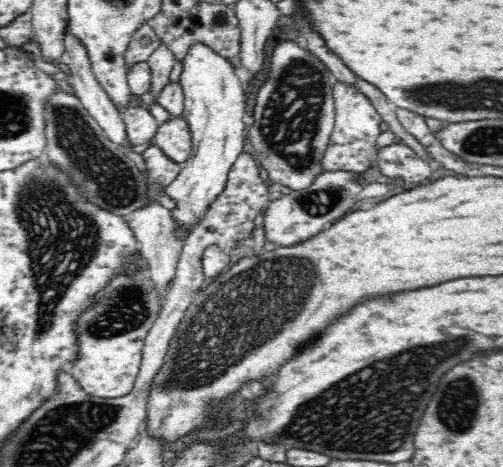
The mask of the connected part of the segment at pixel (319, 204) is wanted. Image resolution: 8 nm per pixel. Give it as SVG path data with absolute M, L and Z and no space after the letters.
M324 170L314 177L314 181L304 189L294 189L289 194L272 200L265 208L263 226L266 240L277 246L290 247L316 233L330 227L334 221L344 217L344 213L356 203L356 195L362 191L358 171Z

